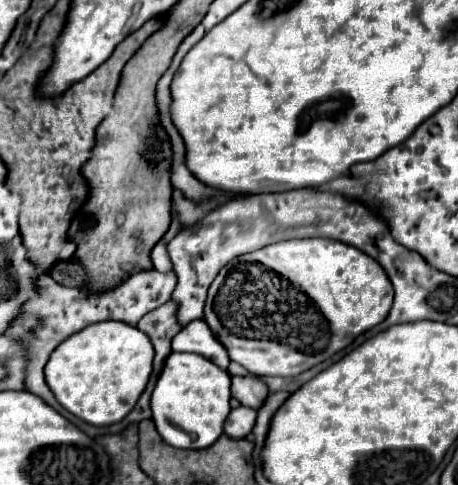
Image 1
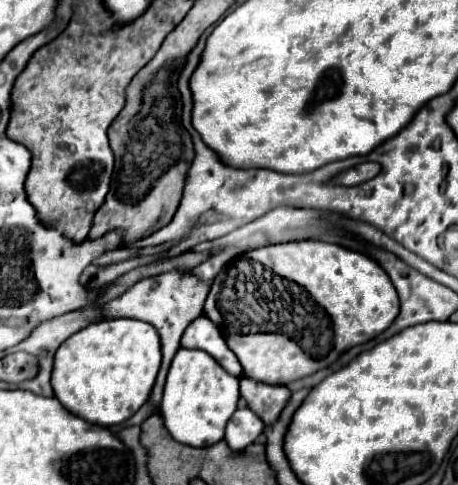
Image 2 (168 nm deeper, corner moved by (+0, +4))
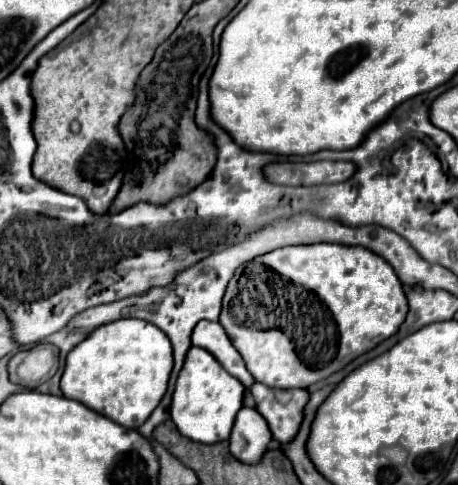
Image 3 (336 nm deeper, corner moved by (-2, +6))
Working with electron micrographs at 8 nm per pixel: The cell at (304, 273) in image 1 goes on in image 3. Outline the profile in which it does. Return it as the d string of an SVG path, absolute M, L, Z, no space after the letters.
M308 244L284 246L244 264L228 284L220 324L256 382L288 390L308 388L342 370L354 358L396 334L406 314L408 302L402 282L384 258L360 246Z

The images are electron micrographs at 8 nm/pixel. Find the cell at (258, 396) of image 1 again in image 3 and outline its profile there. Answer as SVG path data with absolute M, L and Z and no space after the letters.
M258 382L250 390L256 400L256 410L266 418L274 438L280 444L292 442L304 420L304 406L310 400L308 390L274 390Z

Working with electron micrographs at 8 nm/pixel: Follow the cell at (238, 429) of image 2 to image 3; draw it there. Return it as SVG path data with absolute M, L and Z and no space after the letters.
M242 408L230 434L230 452L244 464L258 464L268 450L272 432L256 408Z

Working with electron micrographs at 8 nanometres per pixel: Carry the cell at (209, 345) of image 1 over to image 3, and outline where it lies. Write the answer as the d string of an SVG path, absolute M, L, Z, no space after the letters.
M210 320L198 322L194 328L194 334L192 334L192 344L208 350L224 366L224 370L228 370L234 378L238 378L246 388L250 388L254 384L254 378L246 370L240 352L232 346L232 342L230 342L228 334L224 332L224 328L220 326L220 322L210 322Z

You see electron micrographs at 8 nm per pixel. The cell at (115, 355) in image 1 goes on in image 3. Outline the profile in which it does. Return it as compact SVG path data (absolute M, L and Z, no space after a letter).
M116 320L96 328L68 354L60 388L64 396L120 422L124 428L140 428L166 394L172 366L172 344L164 332L150 322Z

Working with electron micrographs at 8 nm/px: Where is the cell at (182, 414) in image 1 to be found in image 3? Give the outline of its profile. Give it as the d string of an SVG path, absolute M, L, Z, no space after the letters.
M192 348L184 360L180 376L176 380L176 390L170 404L170 416L178 426L180 434L194 442L216 444L228 440L234 418L242 408L244 386L230 376L218 362L208 354L208 350Z

